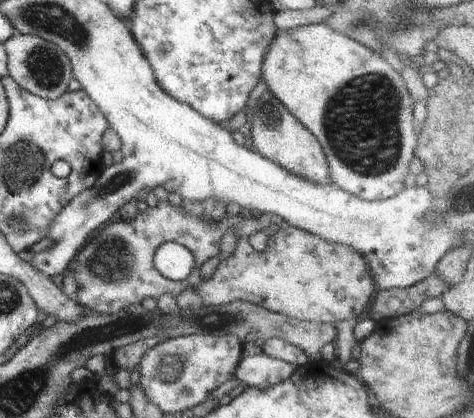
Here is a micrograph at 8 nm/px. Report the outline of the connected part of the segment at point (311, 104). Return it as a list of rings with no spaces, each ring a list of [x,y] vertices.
[[[325,22],[278,29],[262,62],[262,79],[287,110],[306,126],[323,147],[330,166],[331,184],[364,201],[380,201],[405,189],[409,162],[418,134],[414,129],[414,100],[402,74],[371,49],[332,29]]]

